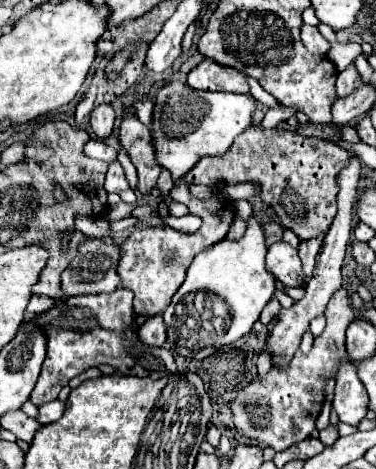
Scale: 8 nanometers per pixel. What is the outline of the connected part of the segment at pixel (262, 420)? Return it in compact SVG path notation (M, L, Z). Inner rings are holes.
M341 287L333 293L325 309L325 317L327 327L319 337L315 337L313 349L307 355L293 355L285 371L271 367L263 379L253 381L239 391L233 401L233 423L243 437L255 439L259 445L273 447L275 451L283 451L311 435L321 411L325 381L337 373L337 361L345 357L345 329L355 319L347 289Z

